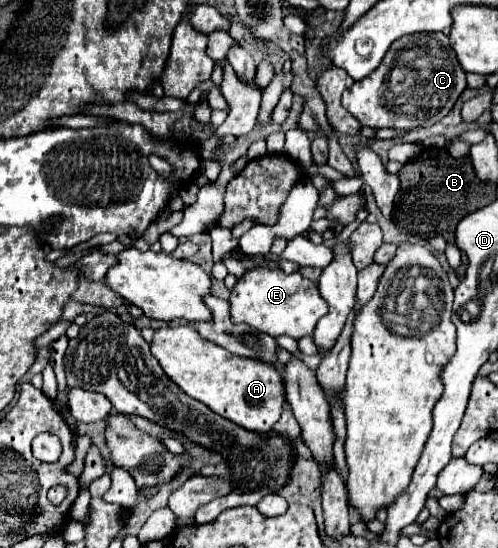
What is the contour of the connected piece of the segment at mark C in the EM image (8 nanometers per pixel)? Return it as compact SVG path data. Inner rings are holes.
M443 33L411 35L395 41L395 45L391 45L383 57L379 69L369 73L363 81L353 83L343 93L343 107L365 127L413 131L439 123L453 109L465 87L465 71L461 69L455 51ZM397 51L401 51L405 57L395 57ZM395 67L403 67L403 71L395 71Z

